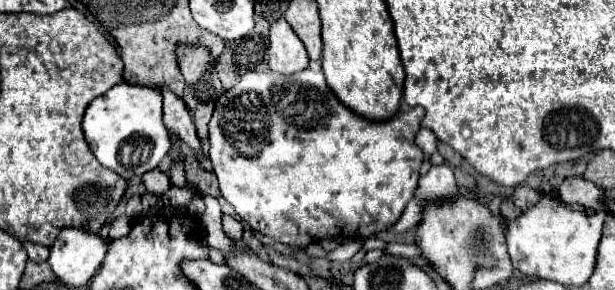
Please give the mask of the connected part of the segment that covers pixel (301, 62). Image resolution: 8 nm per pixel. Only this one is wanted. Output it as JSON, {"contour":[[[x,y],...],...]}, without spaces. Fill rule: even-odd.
{"contour":[[[278,19],[270,27],[270,49],[268,49],[268,65],[276,73],[292,75],[298,69],[308,67],[308,55],[304,53],[302,41],[296,37],[286,19]]]}

